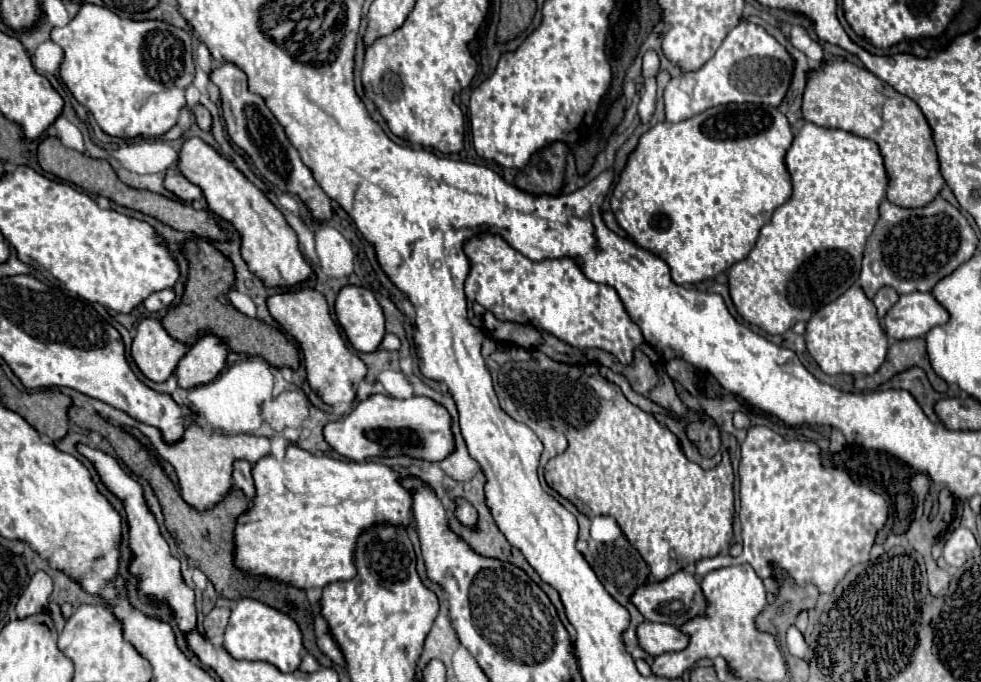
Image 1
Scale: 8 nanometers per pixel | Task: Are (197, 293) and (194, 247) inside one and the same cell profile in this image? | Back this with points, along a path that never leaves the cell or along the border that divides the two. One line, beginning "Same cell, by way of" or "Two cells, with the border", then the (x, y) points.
Same cell, by way of (194, 270)

